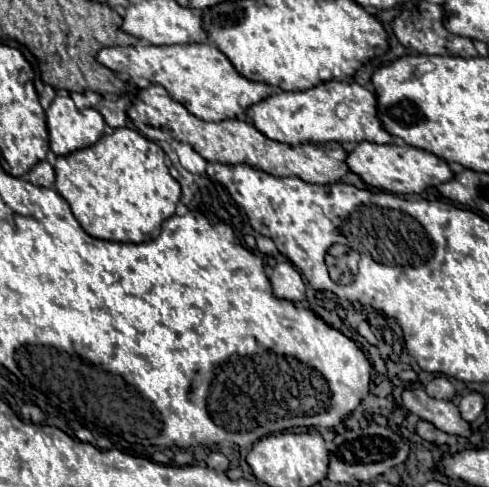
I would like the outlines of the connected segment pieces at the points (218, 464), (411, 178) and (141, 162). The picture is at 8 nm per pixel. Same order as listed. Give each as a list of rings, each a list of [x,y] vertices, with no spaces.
[[[209,453],[209,457],[207,457],[207,467],[215,469],[215,471],[227,471],[229,461],[227,461],[227,457],[225,457],[223,453]]]
[[[359,143],[357,149],[353,149],[347,157],[347,165],[353,173],[357,173],[367,185],[373,185],[383,191],[391,191],[397,195],[409,195],[409,193],[421,193],[427,187],[439,187],[447,183],[447,179],[453,179],[453,171],[449,163],[429,151],[411,147],[411,145],[377,145],[377,143]]]
[[[115,129],[111,135],[103,135],[97,143],[57,157],[55,163],[55,187],[71,205],[73,215],[81,227],[95,239],[121,241],[121,243],[143,243],[155,239],[161,231],[161,223],[175,215],[175,205],[181,197],[179,183],[169,175],[165,167],[163,149],[139,135],[135,129]]]

